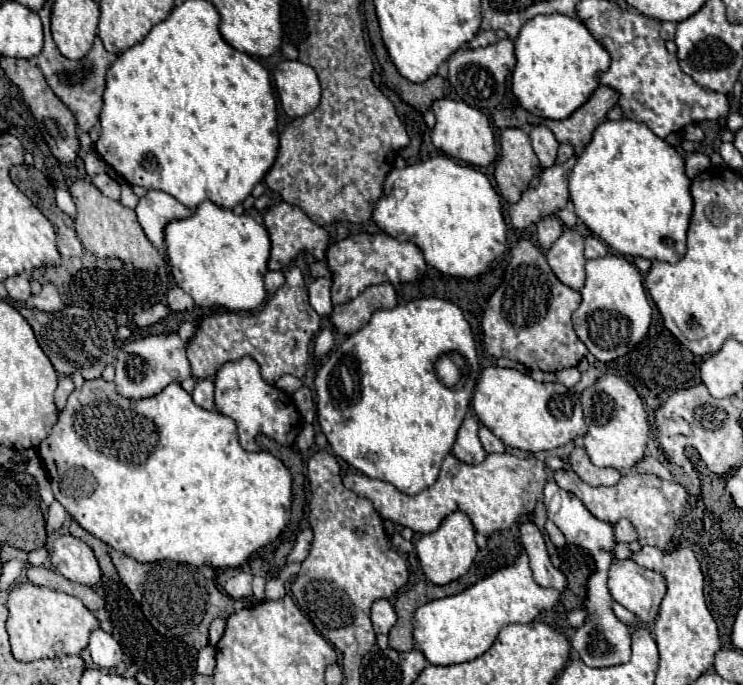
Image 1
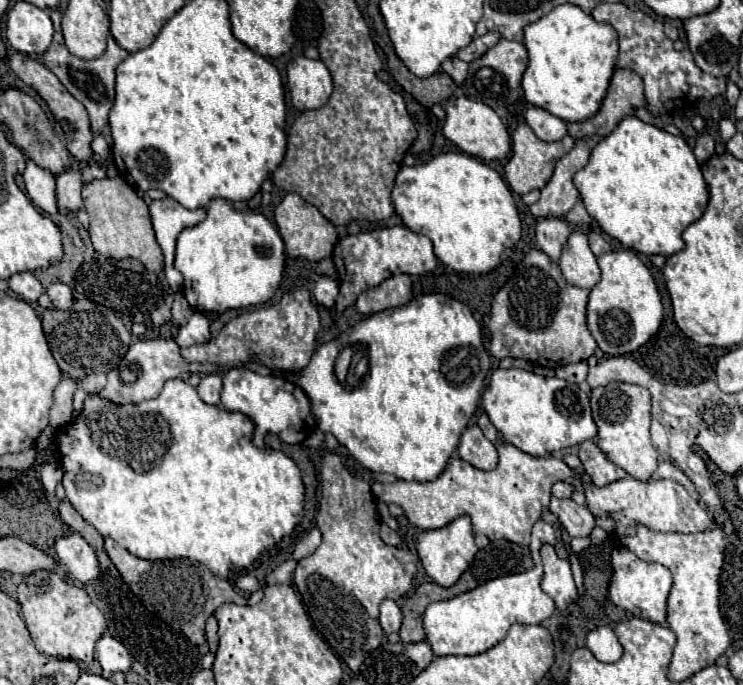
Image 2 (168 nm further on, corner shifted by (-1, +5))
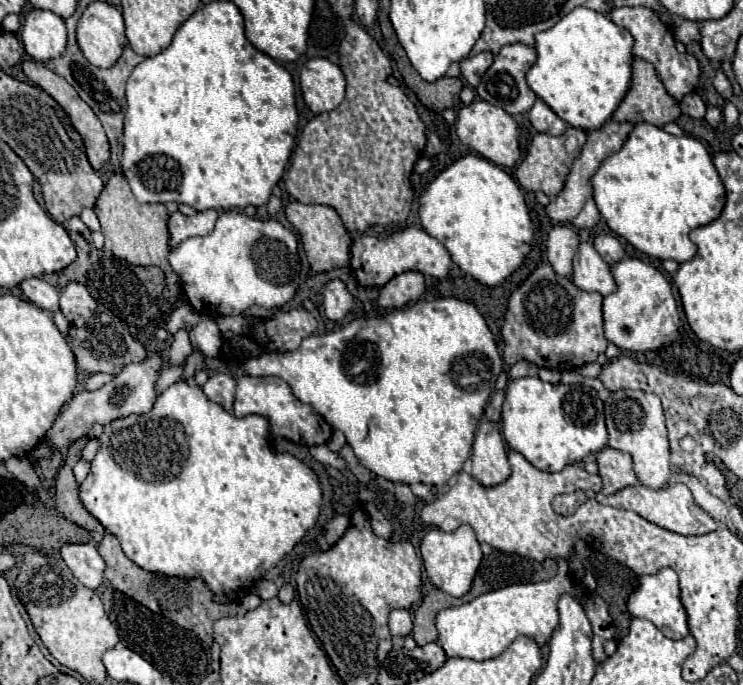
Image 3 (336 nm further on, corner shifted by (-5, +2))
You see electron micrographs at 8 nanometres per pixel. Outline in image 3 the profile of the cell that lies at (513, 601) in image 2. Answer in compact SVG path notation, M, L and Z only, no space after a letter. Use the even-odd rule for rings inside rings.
M558 560L558 572L548 582L536 584L514 584L474 598L468 604L446 608L436 618L438 644L444 648L446 656L470 658L470 660L490 660L500 656L508 644L518 636L534 638L538 646L550 642L552 632L558 628L558 600L562 594L572 594L582 606L588 590L570 574L568 564Z

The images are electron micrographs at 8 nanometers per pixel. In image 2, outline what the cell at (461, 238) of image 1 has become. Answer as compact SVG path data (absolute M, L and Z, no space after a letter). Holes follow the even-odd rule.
M440 153L420 167L402 167L392 189L392 203L402 223L410 231L426 235L434 243L434 255L446 267L460 273L492 271L500 263L502 251L512 247L520 239L522 231L516 203L500 173L466 153Z

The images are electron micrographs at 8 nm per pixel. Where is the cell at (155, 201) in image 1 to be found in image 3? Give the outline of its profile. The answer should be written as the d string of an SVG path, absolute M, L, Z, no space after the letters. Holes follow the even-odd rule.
M206 210L196 216L186 216L182 212L176 212L170 216L168 228L170 228L170 246L176 248L182 240L190 236L206 236L214 230L214 224L218 220L216 210Z

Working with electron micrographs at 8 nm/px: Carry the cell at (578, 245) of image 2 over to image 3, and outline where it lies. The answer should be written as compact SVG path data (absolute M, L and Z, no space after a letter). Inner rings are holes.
M588 242L580 244L578 248L578 256L574 258L572 282L584 292L600 292L602 296L608 296L616 290L616 282L610 272L610 266Z

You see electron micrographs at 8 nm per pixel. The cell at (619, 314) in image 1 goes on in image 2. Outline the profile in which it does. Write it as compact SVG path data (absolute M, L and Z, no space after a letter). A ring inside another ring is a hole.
M632 249L610 251L598 257L602 279L590 289L586 323L594 341L606 355L624 355L644 345L662 323L662 299L648 267Z

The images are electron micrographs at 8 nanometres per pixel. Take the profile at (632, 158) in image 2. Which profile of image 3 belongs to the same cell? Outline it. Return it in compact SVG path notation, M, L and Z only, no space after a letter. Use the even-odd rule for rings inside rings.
M648 122L634 126L622 150L602 162L592 178L592 186L598 210L610 230L626 238L636 250L652 258L676 262L688 262L696 256L696 244L688 238L690 230L714 222L726 202L724 184L714 168L712 156L708 154L706 146L692 136L672 136Z

